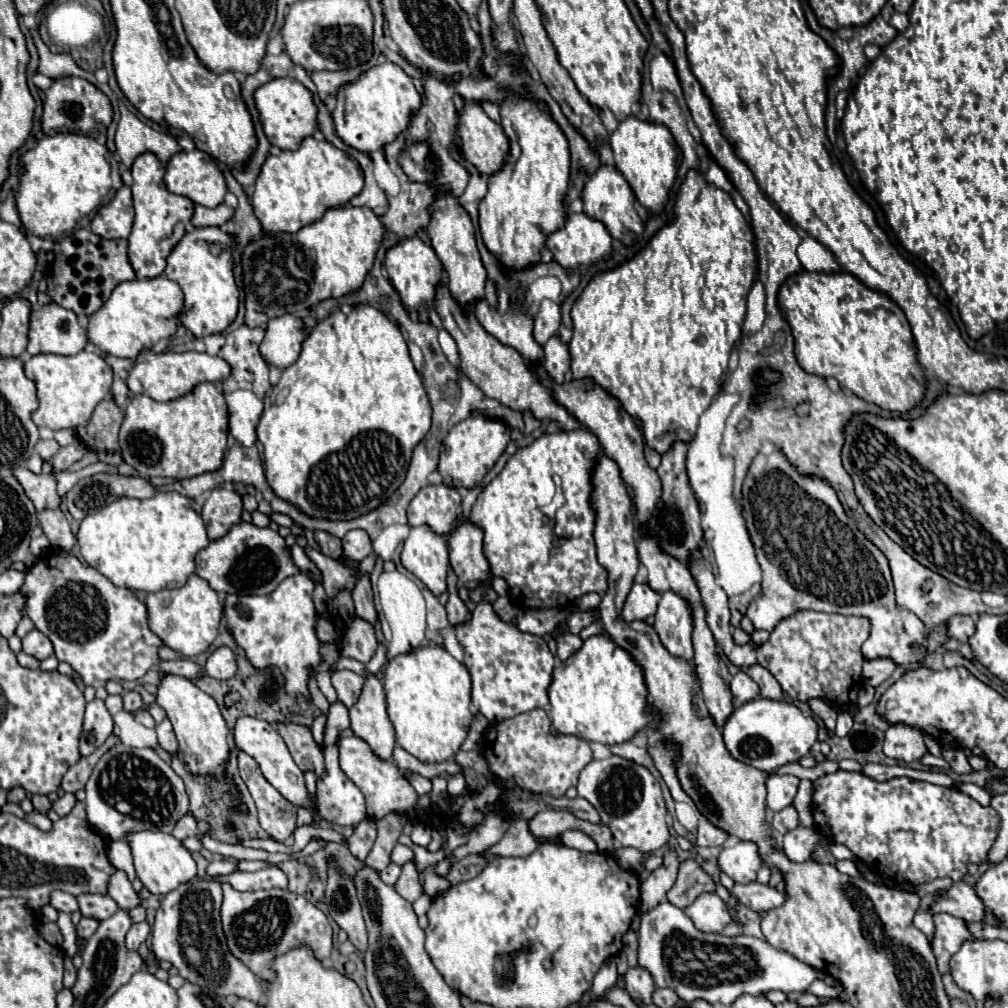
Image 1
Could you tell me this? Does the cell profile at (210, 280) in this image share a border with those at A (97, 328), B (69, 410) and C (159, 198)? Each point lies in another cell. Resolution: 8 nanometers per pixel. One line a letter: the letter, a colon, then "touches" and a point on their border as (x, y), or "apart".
A: touches (183, 295)
B: apart
C: touches (173, 249)

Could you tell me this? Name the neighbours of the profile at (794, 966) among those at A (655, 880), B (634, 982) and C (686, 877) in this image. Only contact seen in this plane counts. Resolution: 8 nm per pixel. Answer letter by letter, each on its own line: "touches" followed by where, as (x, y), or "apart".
A: touches (654, 906)
B: touches (649, 974)
C: touches (674, 905)

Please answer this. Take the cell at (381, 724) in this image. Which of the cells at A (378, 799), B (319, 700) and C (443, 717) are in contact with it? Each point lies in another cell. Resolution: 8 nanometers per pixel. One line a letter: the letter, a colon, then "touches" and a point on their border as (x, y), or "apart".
A: touches (371, 749)
B: apart
C: touches (387, 713)

